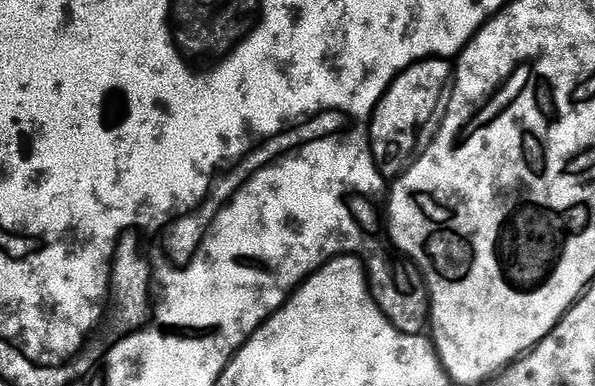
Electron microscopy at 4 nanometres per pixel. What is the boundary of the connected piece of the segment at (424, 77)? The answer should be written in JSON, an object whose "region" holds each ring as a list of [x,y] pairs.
{"region":[[[429,58],[412,64],[392,80],[391,86],[376,104],[370,121],[370,143],[377,163],[384,164],[408,155],[411,157],[417,151],[420,131],[431,122],[436,107],[438,112],[453,76],[453,65],[447,59]]]}

